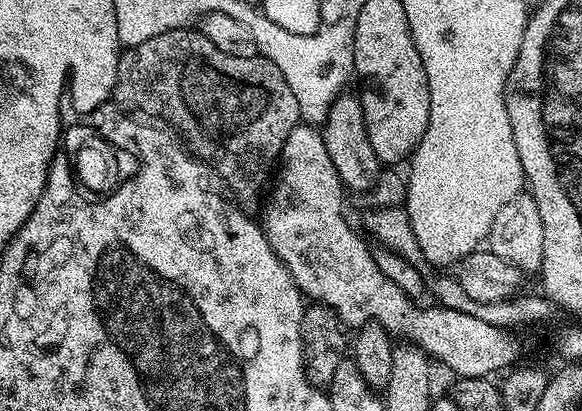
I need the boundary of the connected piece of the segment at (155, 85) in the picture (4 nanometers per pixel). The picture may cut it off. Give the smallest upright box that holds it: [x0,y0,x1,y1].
[112,27,301,214]

